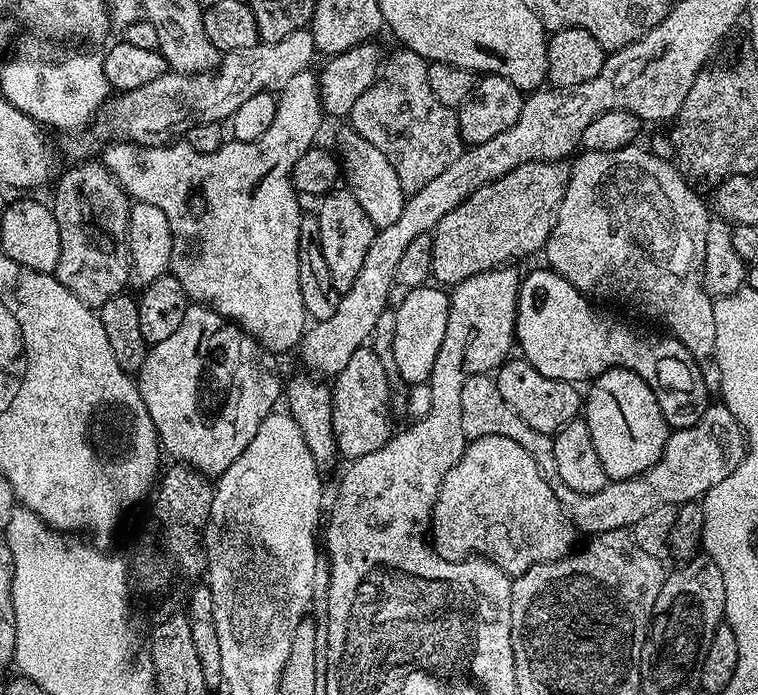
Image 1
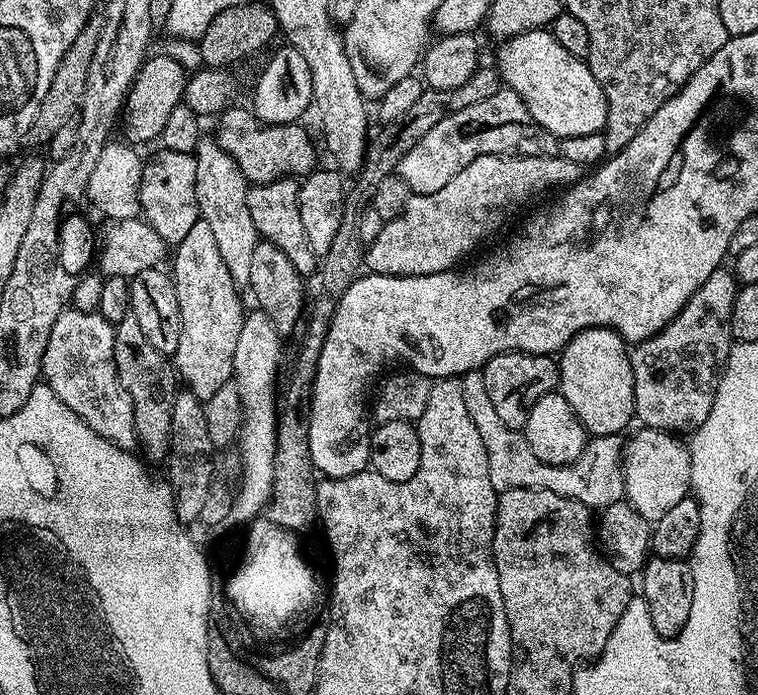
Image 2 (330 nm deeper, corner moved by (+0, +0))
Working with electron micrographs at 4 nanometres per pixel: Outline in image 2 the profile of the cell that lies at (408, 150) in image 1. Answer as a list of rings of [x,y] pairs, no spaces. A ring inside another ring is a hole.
[[[501,87],[494,98],[468,106],[440,122],[400,160],[398,175],[406,182],[409,193],[421,196],[442,190],[462,166],[470,166],[479,156],[554,156],[557,137],[550,135],[530,114],[514,89]]]

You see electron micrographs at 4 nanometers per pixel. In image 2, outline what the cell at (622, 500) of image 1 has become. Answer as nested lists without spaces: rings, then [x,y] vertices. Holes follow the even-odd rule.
[[[483,371],[465,372],[460,385],[462,399],[466,402],[466,414],[470,414],[470,422],[474,422],[474,430],[478,430],[478,435],[482,437],[482,446],[486,446],[490,486],[494,486],[497,493],[515,488],[554,490],[554,494],[574,498],[593,510],[602,510],[625,499],[622,440],[619,435],[592,436],[577,460],[562,466],[550,466],[538,459],[534,450],[530,450],[523,431],[506,426],[502,418],[498,418],[490,402],[490,394],[486,394]]]

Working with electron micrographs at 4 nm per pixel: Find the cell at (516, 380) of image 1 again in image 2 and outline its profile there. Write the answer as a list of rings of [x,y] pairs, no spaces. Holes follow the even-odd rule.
[[[503,352],[487,360],[482,365],[486,394],[490,394],[490,402],[498,418],[506,426],[523,429],[526,418],[530,414],[530,406],[538,402],[546,394],[557,391],[560,383],[560,365],[551,355],[535,356],[529,352]]]

